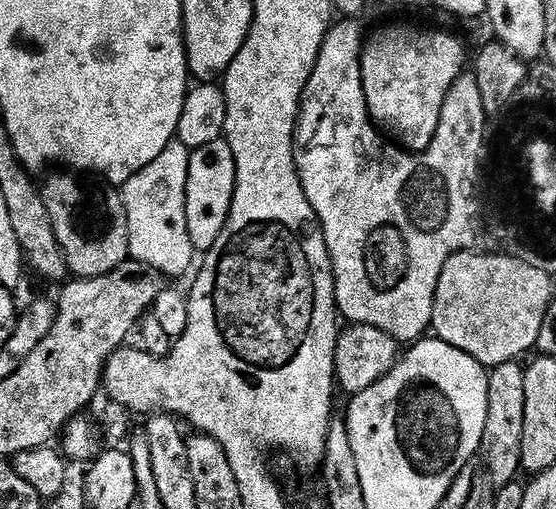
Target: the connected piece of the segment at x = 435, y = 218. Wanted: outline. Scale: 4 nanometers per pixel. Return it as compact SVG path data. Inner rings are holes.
M351 17L344 18L336 22L331 30L327 32L321 53L317 57L317 65L305 85L303 102L299 104L299 121L295 125L295 164L301 185L305 189L305 197L309 197L309 205L319 218L319 224L323 226L325 233L325 245L329 249L329 257L333 265L333 277L335 278L335 306L342 318L348 324L364 323L373 325L385 333L389 333L400 344L407 345L412 341L418 341L428 334L431 327L433 305L435 304L435 280L439 277L439 271L445 269L445 261L453 257L458 251L466 251L474 248L475 233L477 227L473 223L475 215L480 212L478 209L477 194L475 192L475 168L476 159L478 159L480 132L489 122L489 116L485 105L481 101L481 89L475 80L474 74L464 73L460 75L459 80L453 85L453 89L448 93L445 105L441 109L441 121L437 125L437 133L433 137L431 144L421 152L408 151L398 142L392 141L380 128L371 122L371 114L365 101L365 89L363 88L363 78L361 77L361 61L363 60L363 44L365 42L365 31L358 27L356 20ZM393 226L403 232L403 238L407 241L407 277L402 283L395 287L376 287L375 283L369 277L367 272L367 242L369 237L378 227Z

